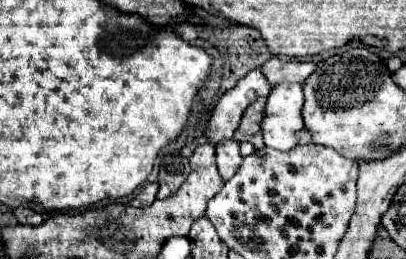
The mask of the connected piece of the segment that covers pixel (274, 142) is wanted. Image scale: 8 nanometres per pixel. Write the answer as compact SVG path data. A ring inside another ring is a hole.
M280 83L272 87L262 119L266 147L290 151L298 145L298 131L304 129L300 105L304 101L300 83Z

